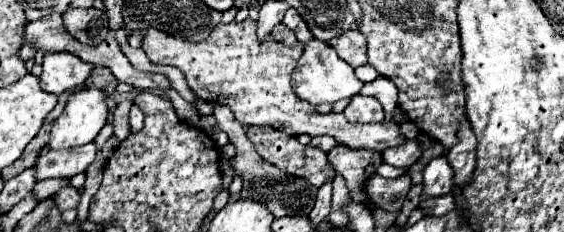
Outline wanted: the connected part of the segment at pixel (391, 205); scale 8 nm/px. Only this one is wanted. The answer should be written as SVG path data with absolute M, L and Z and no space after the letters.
M375 174L375 176L367 178L367 182L363 184L363 192L367 194L369 202L375 208L399 214L405 198L407 198L409 186L411 186L411 182L409 182L407 174L401 178L395 178L395 180L389 180L389 178Z

